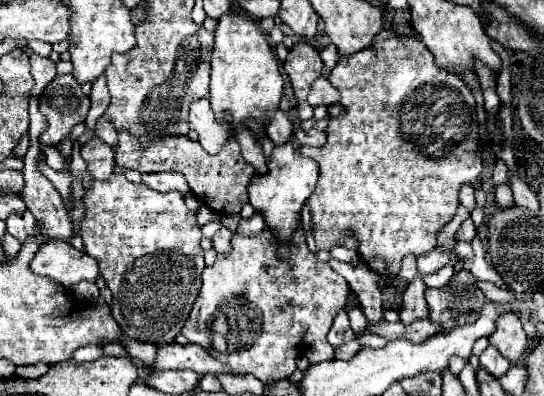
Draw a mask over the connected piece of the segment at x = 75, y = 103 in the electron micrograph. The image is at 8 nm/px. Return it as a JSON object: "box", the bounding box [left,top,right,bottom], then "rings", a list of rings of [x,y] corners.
{"box":[40,75,90,145],"rings":[[[58,75],[44,91],[40,95],[40,113],[48,119],[48,129],[40,137],[40,145],[54,145],[66,139],[76,123],[86,119],[90,99],[72,75]]]}

